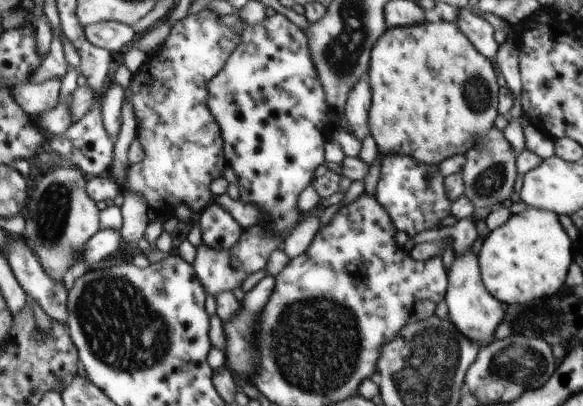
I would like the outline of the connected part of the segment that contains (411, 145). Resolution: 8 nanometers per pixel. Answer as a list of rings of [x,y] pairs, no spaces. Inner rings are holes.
[[[439,20],[408,27],[387,29],[371,51],[368,82],[371,89],[371,107],[368,113],[368,129],[374,138],[378,154],[364,177],[365,192],[375,195],[384,155],[407,155],[422,165],[437,165],[443,159],[464,154],[489,129],[498,115],[498,82],[495,62],[484,57],[455,22]]]

